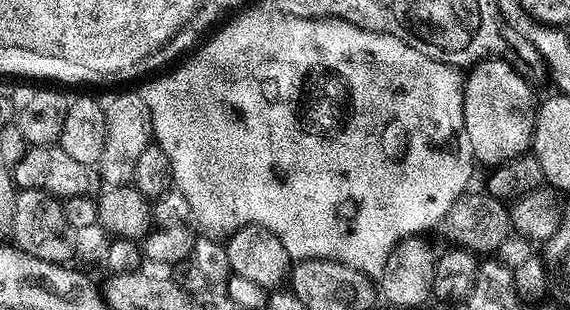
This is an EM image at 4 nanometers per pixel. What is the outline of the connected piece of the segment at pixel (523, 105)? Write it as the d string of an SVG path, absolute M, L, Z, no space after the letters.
M491 57L476 63L467 71L464 80L464 134L472 149L473 159L485 168L500 166L506 160L529 153L532 149L532 137L536 131L536 107L538 97L532 91L533 83L523 78L514 67L503 58Z

